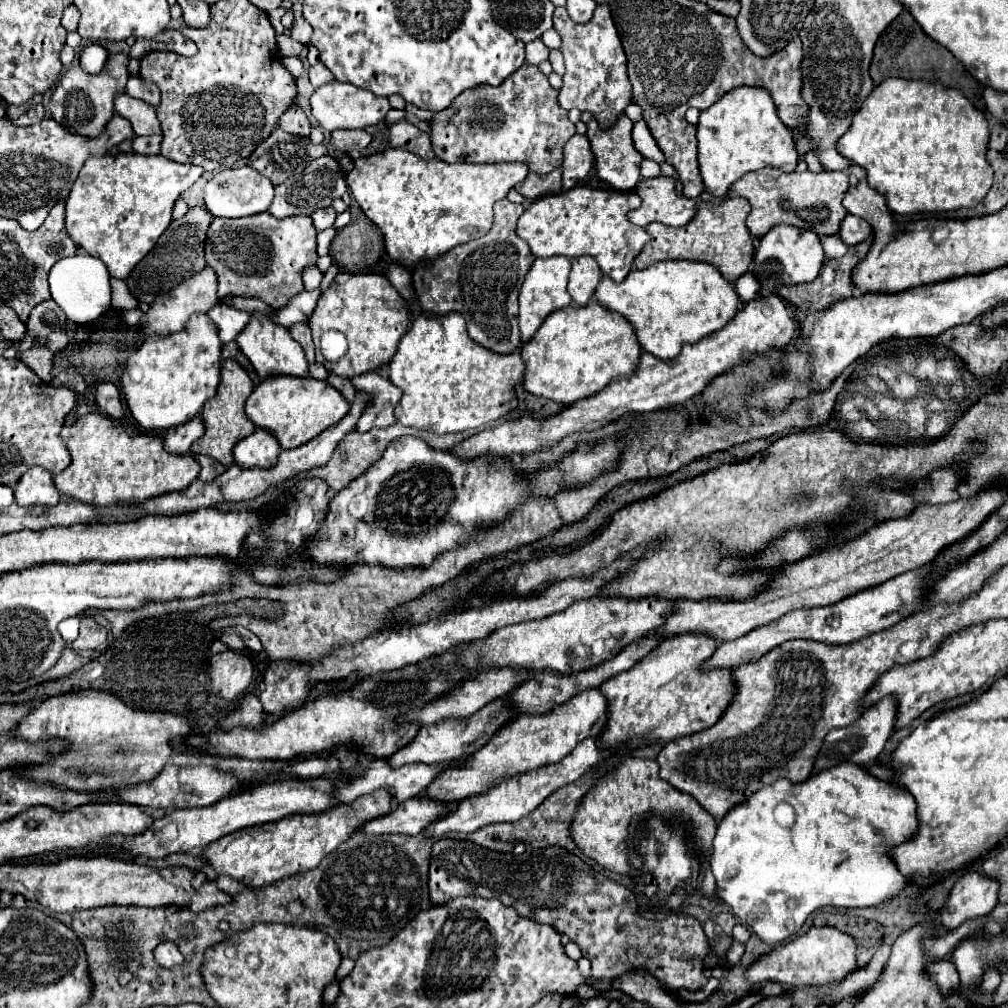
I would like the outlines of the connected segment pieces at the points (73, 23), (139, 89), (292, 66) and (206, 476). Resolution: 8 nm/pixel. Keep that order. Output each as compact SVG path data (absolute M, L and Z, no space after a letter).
M72 4L64 10L61 23L66 31L74 31L78 27L78 19L80 19L80 11Z
M130 77L128 85L126 85L126 93L130 97L136 97L136 99L150 103L152 107L160 105L160 89L154 83L142 81L142 77Z
M284 57L282 63L284 63L284 67L286 67L296 79L304 73L304 65L302 65L302 61L300 61L298 57Z
M198 455L196 459L198 459L200 467L202 467L202 471L200 471L200 475L198 475L200 481L214 481L214 477L218 477L218 473L224 473L224 471L226 471L224 465L218 465L218 461L214 461L214 459L210 459L210 457Z

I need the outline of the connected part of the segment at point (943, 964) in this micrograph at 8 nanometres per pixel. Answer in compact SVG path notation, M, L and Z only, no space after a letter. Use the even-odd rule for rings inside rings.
M942 959L942 961L930 961L928 963L930 977L942 987L942 991L950 991L958 985L958 971L952 961Z

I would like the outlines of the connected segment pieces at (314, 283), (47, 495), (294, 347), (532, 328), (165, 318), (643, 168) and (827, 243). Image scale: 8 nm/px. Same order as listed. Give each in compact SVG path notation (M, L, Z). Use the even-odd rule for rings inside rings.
M308 267L302 277L304 277L304 287L306 287L308 291L318 289L318 285L320 285L320 281L322 281L322 273L318 273L318 267Z
M28 469L26 475L14 487L14 499L22 507L30 505L56 505L60 501L60 493L52 483L52 473L46 469Z
M260 311L250 313L248 325L242 329L242 333L236 337L236 343L240 351L250 359L252 367L260 377L268 375L296 375L296 377L308 377L308 363L304 357L302 347L290 337L288 329L282 325L276 325L272 319L268 319Z
M568 257L536 259L536 261L532 263L530 273L526 275L526 281L522 283L522 287L520 287L519 291L520 293L518 293L518 323L520 333L522 333L522 343L526 343L526 341L530 341L530 337L534 337L534 333L540 329L542 321L544 321L550 313L554 313L554 311L558 311L558 309L562 309L562 307L570 305L570 301L572 301L572 299L570 299L570 295L568 295L568 291L566 291L566 285L568 285L568 273L570 273L570 259L568 259Z
M204 267L200 273L196 273L194 277L190 277L188 281L180 283L176 289L172 289L170 293L162 293L160 297L154 299L150 311L144 315L142 319L142 331L146 335L156 333L156 335L166 335L166 333L174 333L174 331L182 331L186 321L190 319L192 313L206 313L210 307L214 307L218 303L218 277L214 273L214 269Z
M644 159L642 165L640 165L640 173L642 173L644 179L656 177L656 175L660 175L660 165L654 163L654 161L650 161L650 159Z
M830 235L830 237L820 237L822 241L822 247L824 247L824 253L826 253L826 259L838 259L842 255L846 255L848 247L840 241L838 235Z

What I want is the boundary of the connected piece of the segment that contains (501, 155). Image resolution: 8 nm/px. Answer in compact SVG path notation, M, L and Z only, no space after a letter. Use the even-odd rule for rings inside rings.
M524 63L522 69L516 69L514 77L508 77L502 85L478 85L478 89L470 89L470 93L460 93L442 113L434 113L430 119L432 149L436 157L446 163L524 163L530 173L546 175L562 165L562 149L576 133L568 111L558 105L556 97L558 91L548 83L548 77L538 65Z

